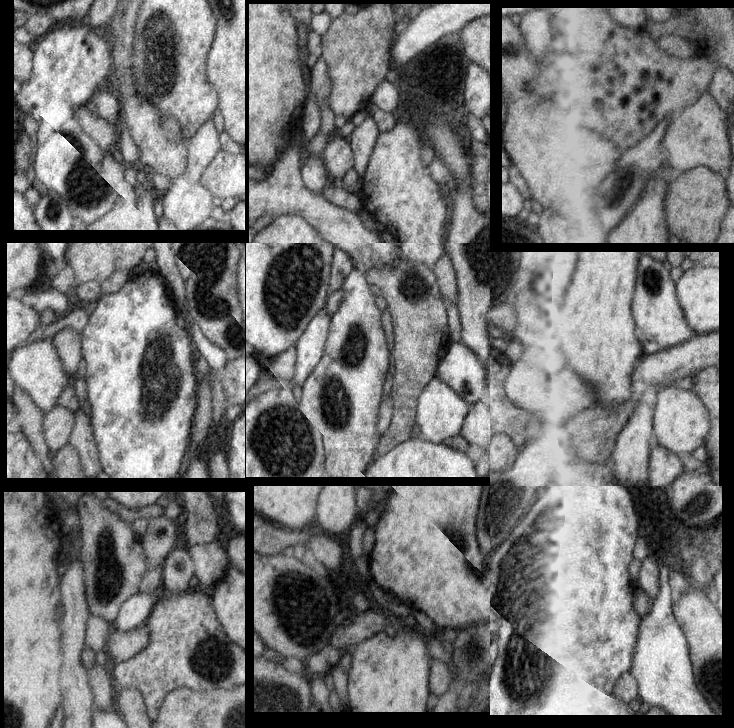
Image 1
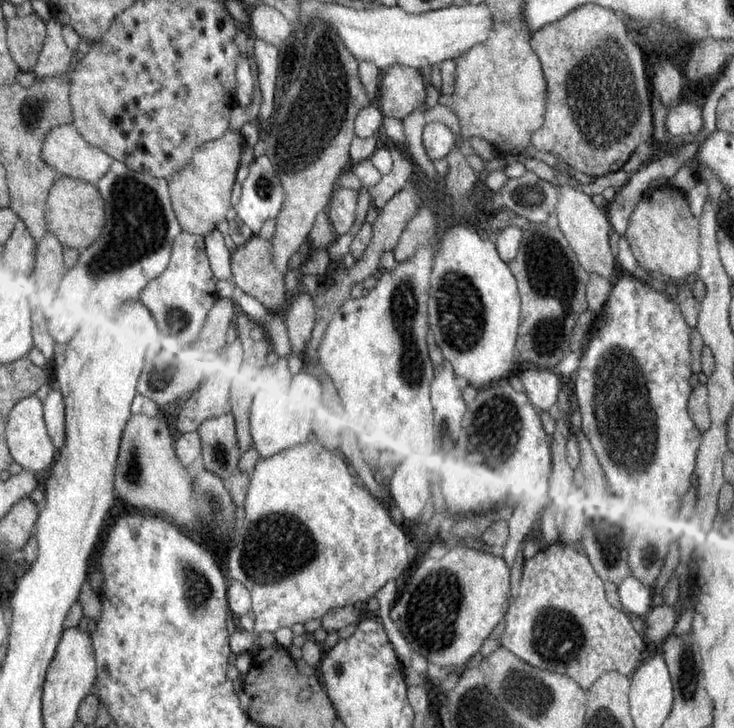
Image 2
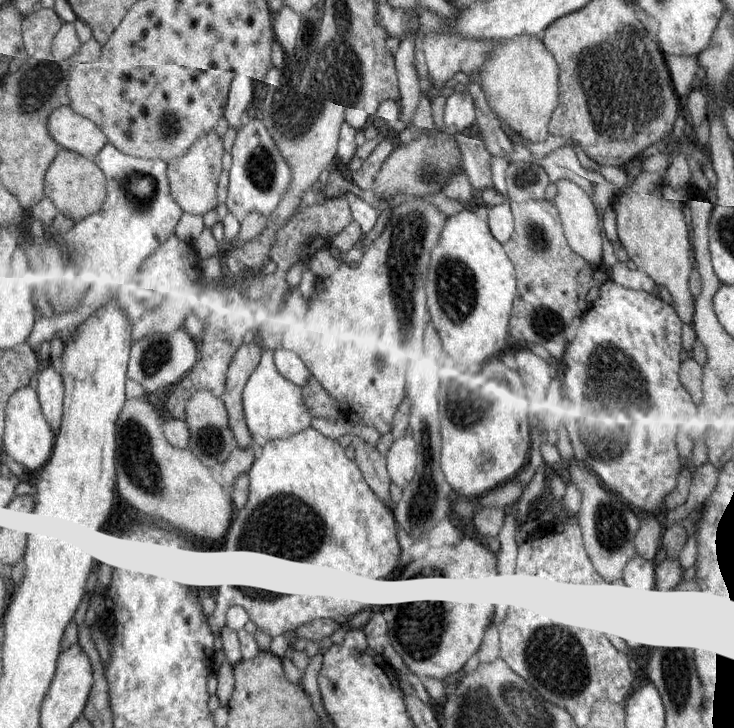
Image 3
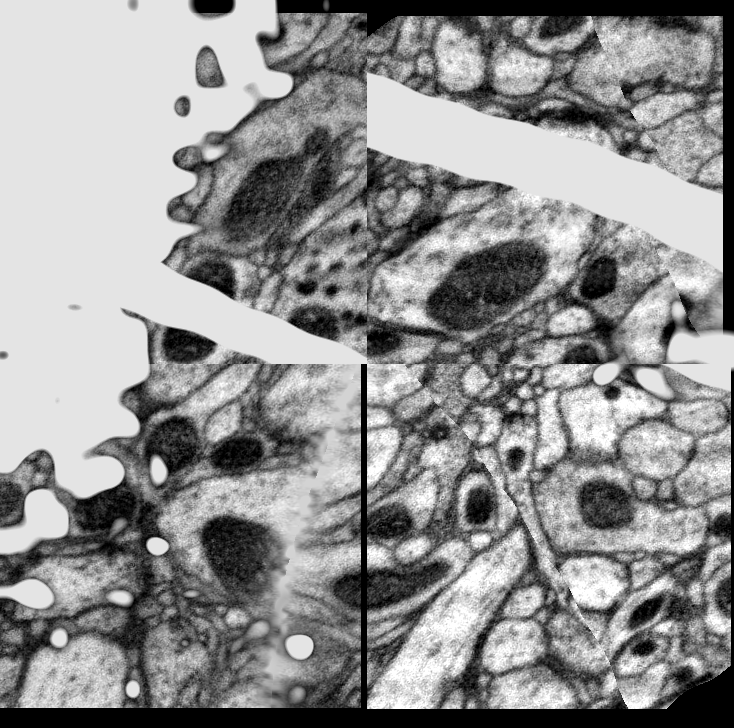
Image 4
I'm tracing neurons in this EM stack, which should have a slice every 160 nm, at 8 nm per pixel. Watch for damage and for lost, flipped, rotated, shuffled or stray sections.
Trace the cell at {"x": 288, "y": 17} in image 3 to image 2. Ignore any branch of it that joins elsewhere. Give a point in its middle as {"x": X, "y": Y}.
{"x": 266, "y": 55}

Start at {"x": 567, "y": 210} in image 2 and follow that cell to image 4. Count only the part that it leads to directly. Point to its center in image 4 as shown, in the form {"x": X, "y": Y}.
{"x": 654, "y": 111}

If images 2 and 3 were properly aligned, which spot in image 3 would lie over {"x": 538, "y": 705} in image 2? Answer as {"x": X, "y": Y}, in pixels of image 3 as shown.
{"x": 525, "y": 717}

